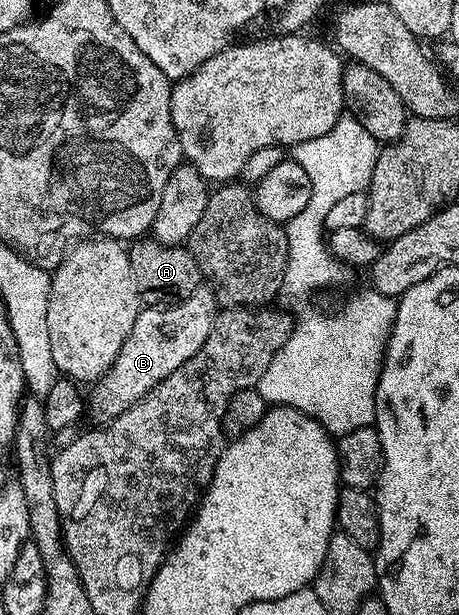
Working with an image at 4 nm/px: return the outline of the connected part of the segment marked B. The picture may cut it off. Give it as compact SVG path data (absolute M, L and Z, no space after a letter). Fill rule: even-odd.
M200 284L182 302L140 309L133 324L133 332L129 332L125 344L121 344L121 352L117 352L117 360L113 360L103 377L94 383L92 390L95 391L91 398L89 394L89 418L91 414L95 421L92 423L112 422L117 416L121 416L121 412L125 412L153 388L157 388L157 384L161 384L165 376L177 372L177 368L181 368L185 360L197 356L201 344L205 344L213 328L216 313L215 294L206 284Z

